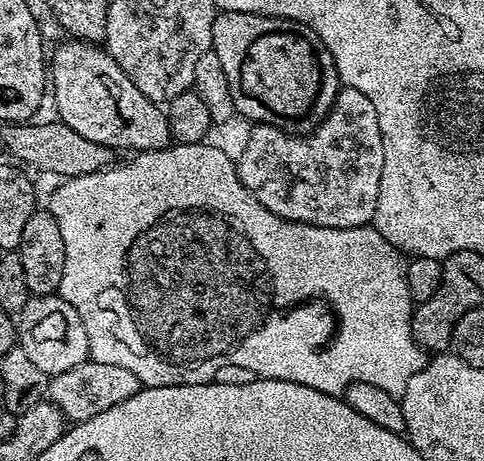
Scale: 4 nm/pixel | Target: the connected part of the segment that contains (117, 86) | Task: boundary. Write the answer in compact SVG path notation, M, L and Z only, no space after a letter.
M63 40L55 50L55 55L49 58L49 90L55 93L55 110L58 121L73 128L86 140L94 144L107 146L114 152L142 152L145 150L166 150L172 145L171 129L164 107L153 99L147 99L137 85L118 66L113 56L107 53L102 45L94 42L78 40Z

